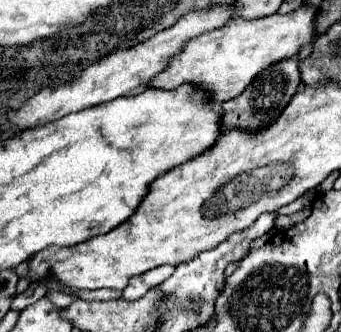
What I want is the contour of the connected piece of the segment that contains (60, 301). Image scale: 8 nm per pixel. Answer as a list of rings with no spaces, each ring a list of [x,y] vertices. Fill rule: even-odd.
[[[49,290],[46,296],[56,305],[56,307],[66,308],[78,299],[75,295],[68,295],[59,291]]]

